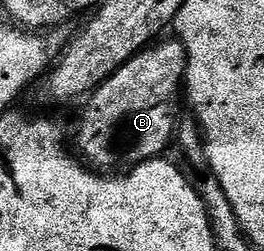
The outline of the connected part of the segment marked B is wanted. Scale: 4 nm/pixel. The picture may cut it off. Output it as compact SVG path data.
M179 40L172 41L173 42L158 41L156 44L150 45L148 48L142 50L140 54L136 54L127 64L120 66L110 78L106 78L96 90L88 95L87 101L89 101L89 103L86 104L85 111L81 114L81 123L77 126L77 146L81 149L81 151L79 151L80 157L84 159L90 167L96 168L101 172L113 172L118 168L132 168L138 166L141 162L162 157L162 155L166 153L165 149L168 148L169 141L171 141L172 138L174 141L175 122L173 126L173 117L177 114L177 106L173 103L173 97L176 96L177 90L179 94L183 86L183 79L185 77L185 46Z

